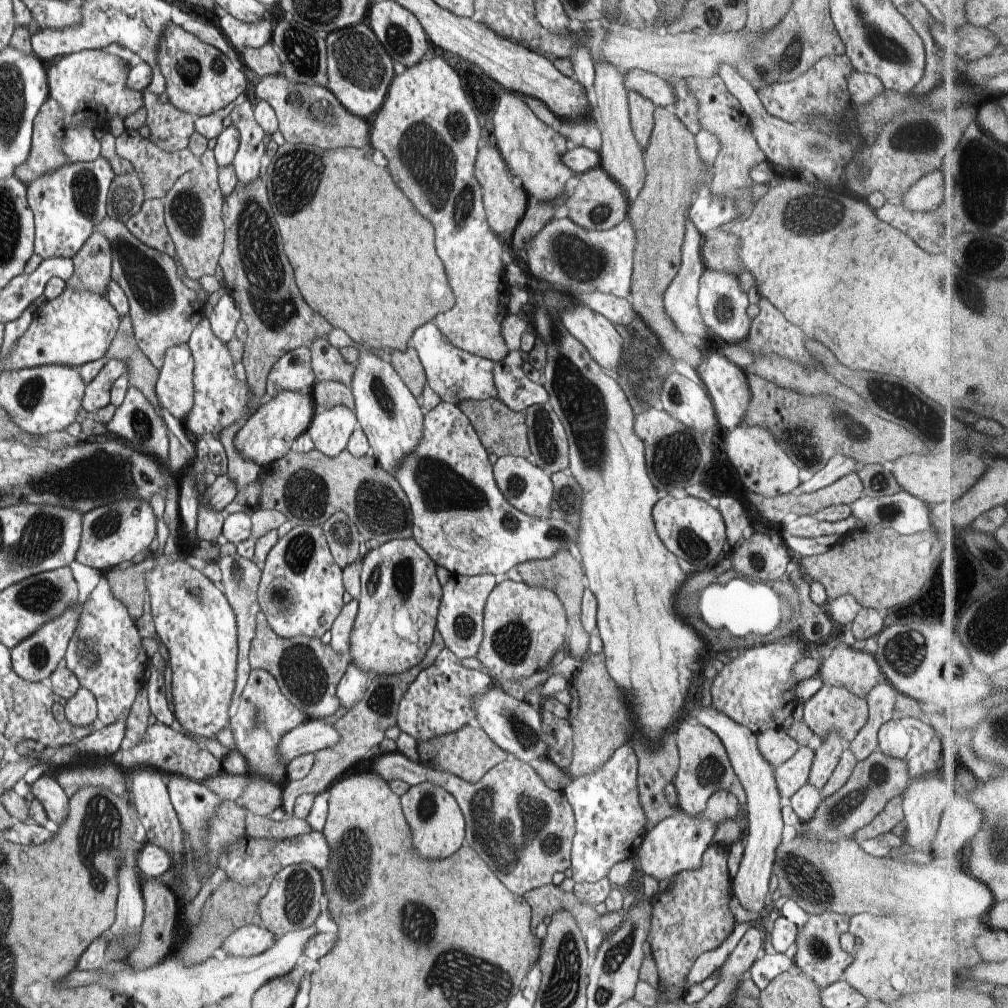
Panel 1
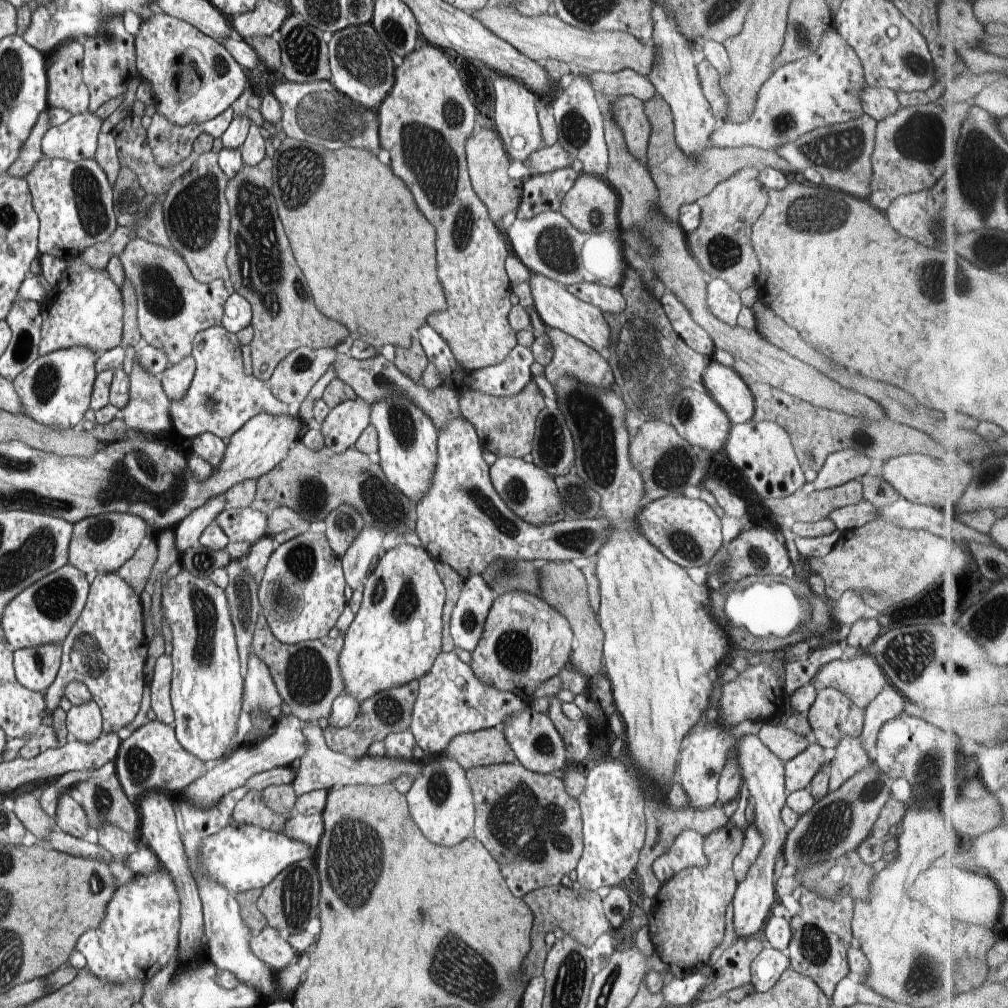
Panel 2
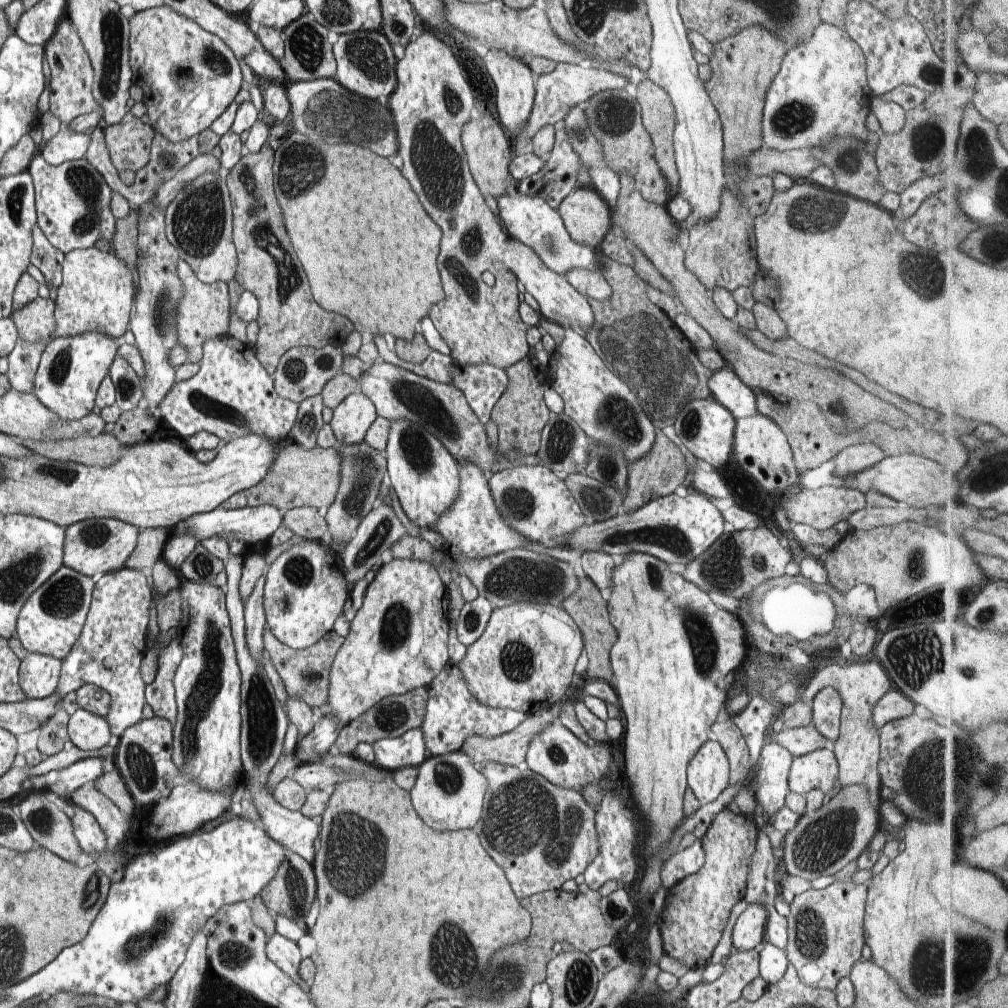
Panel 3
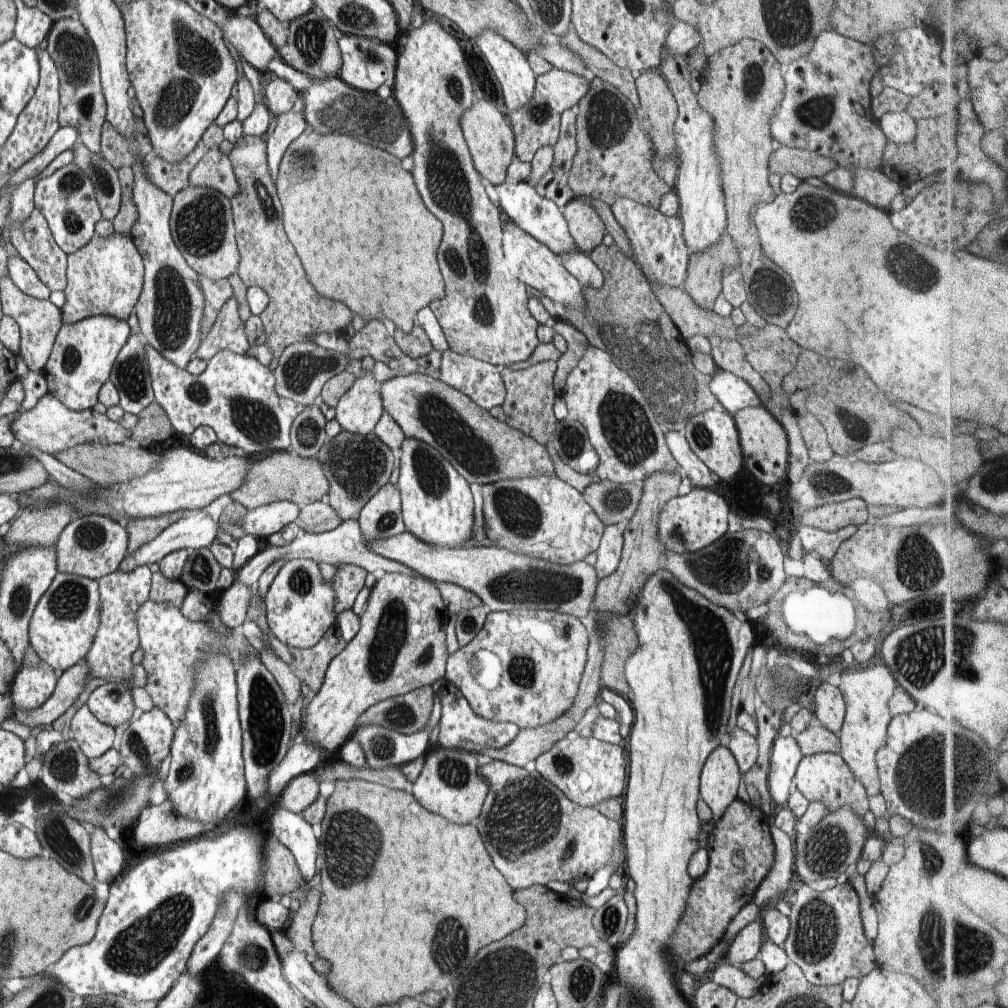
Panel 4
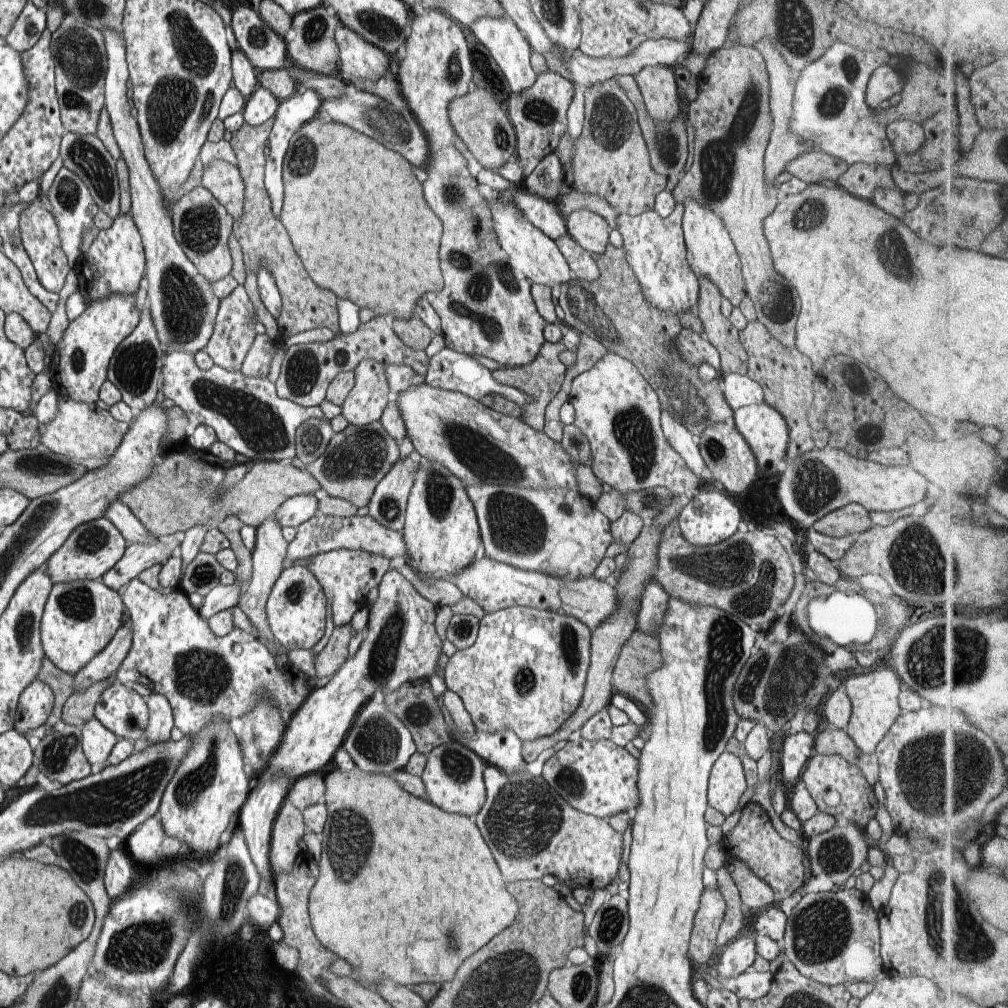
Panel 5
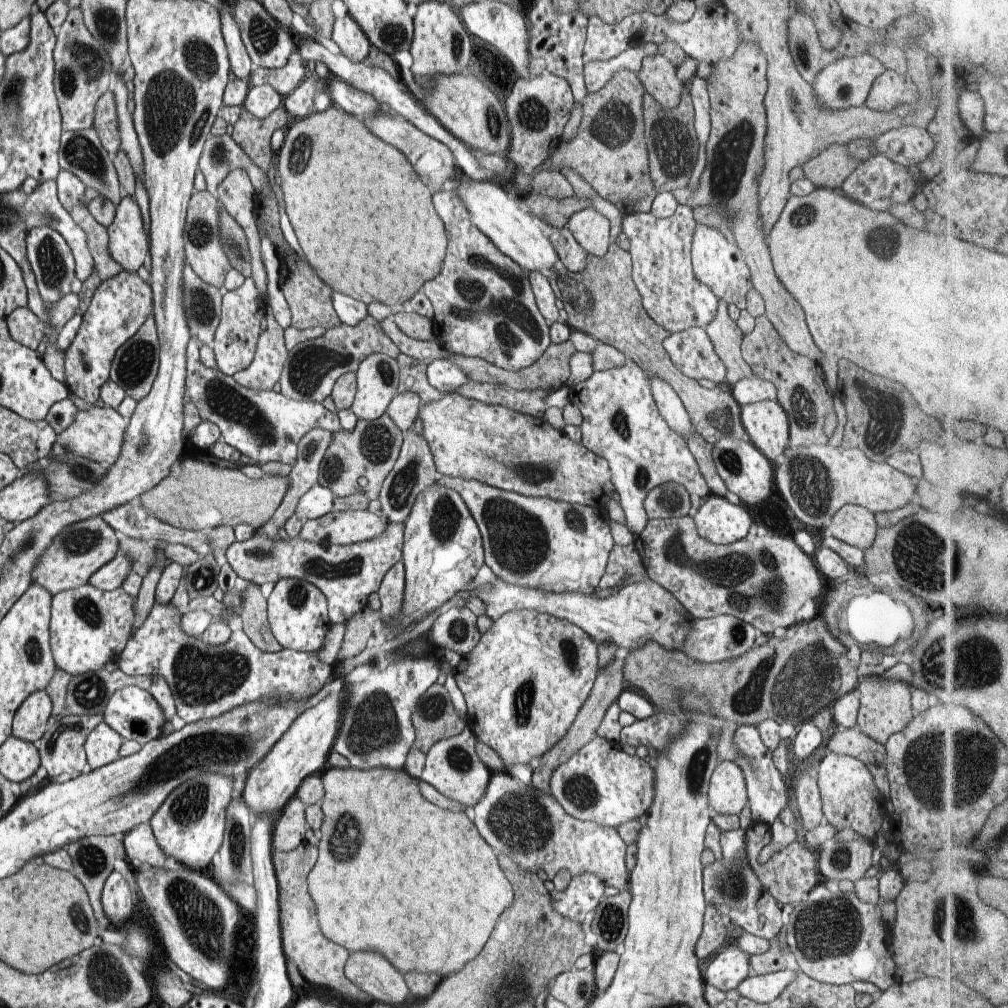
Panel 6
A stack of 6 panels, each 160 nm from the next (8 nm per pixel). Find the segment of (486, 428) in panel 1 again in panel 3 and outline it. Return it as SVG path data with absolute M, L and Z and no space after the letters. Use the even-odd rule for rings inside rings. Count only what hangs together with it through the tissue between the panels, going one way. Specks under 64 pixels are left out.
M528 356L506 369L509 383L505 393L491 410L491 420L498 425L501 453L516 451L537 454L541 447L541 434L551 417L551 411L544 403L544 393L549 386L546 378L547 366L536 357Z

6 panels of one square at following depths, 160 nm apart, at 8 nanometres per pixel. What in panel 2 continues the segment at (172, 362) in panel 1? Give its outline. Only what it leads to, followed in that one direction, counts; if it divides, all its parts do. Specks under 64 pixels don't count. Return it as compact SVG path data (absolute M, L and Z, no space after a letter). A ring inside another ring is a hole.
M192 355L183 358L178 364L168 367L160 376L162 388L171 401L178 401L188 390L195 373L195 360Z

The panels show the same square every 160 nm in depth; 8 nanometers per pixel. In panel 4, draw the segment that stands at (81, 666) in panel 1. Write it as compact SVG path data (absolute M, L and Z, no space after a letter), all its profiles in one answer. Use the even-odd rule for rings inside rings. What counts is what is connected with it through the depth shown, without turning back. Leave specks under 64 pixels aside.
M141 566L133 571L123 573L114 571L100 582L101 591L101 626L97 630L93 648L89 650L84 661L91 670L91 678L103 678L108 683L122 683L131 677L132 654L139 647L139 632L136 613L144 601L149 599L151 576L154 568Z

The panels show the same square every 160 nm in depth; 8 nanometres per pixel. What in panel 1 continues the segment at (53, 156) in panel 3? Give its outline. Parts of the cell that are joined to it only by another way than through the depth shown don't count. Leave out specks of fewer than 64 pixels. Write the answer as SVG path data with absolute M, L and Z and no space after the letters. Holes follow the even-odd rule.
M90 121L66 127L62 150L68 158L68 162L92 161L101 156L101 144L94 135L94 129L95 126Z

